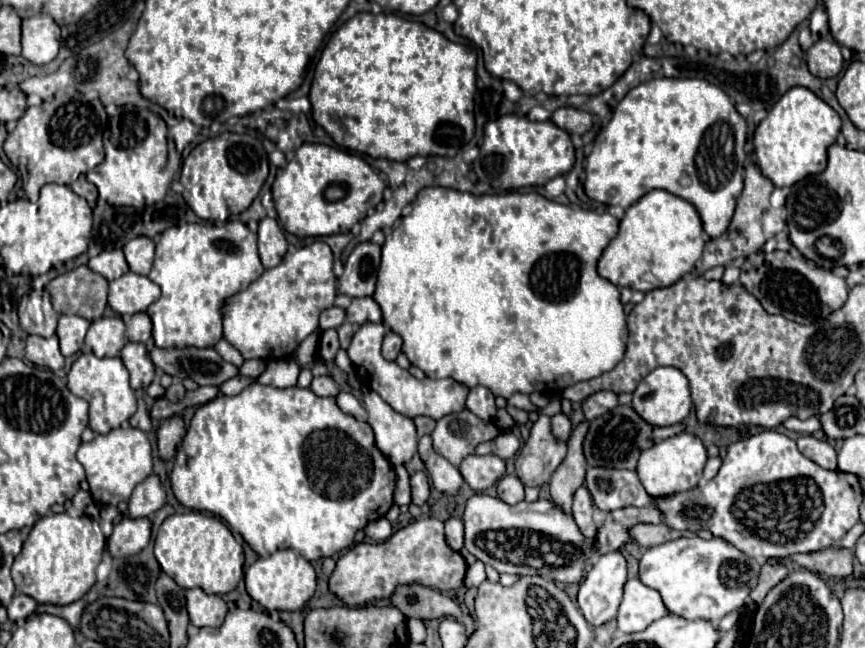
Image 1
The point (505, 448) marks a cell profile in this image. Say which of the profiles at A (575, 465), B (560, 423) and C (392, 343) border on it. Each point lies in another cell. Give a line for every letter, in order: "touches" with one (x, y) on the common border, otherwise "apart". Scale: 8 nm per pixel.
A: apart
B: apart
C: apart

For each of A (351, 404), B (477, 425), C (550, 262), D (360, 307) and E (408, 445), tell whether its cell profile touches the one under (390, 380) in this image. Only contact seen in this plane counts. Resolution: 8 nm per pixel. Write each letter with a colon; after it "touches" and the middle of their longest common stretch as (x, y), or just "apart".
A: apart
B: touches (450, 413)
C: touches (448, 377)
D: touches (369, 322)
E: touches (389, 404)

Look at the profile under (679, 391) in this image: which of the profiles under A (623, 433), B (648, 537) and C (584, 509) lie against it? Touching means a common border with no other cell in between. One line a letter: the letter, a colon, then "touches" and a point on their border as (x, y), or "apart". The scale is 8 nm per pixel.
A: touches (641, 417)
B: apart
C: apart

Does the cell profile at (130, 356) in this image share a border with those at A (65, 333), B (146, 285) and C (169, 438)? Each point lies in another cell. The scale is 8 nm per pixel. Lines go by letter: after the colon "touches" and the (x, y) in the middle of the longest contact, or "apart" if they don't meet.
A: apart
B: apart
C: apart

